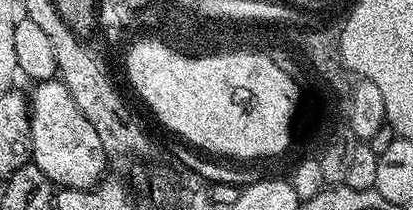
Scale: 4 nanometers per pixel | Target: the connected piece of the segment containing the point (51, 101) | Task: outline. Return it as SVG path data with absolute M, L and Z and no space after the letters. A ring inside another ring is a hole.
M58 78L39 81L34 84L35 92L30 92L29 106L31 108L31 159L49 177L56 188L66 189L73 187L82 191L98 188L99 182L108 174L107 162L109 156L101 145L101 137L97 137L97 129L89 125L85 113L77 107L77 101L69 93L69 89Z

